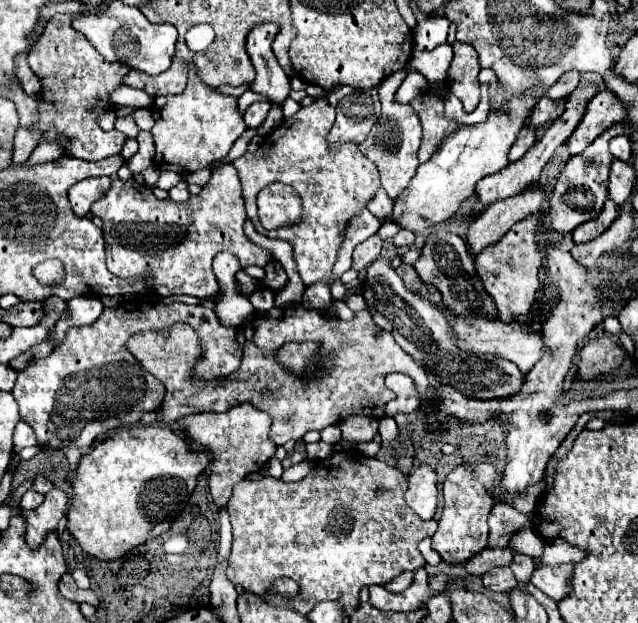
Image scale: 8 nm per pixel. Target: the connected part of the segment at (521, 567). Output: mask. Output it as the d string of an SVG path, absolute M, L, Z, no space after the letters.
M513 551L513 561L511 561L511 571L515 573L515 579L521 583L529 583L531 581L531 573L535 571L535 561L527 555L515 553Z

